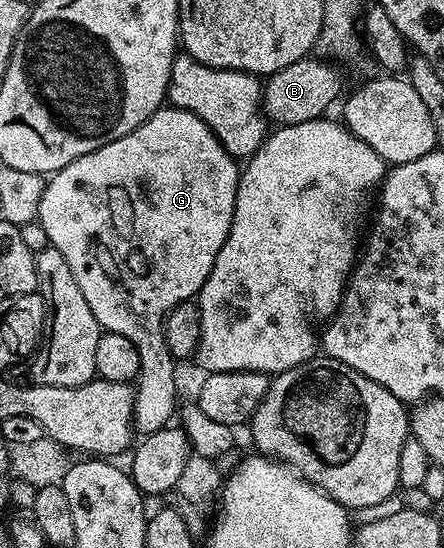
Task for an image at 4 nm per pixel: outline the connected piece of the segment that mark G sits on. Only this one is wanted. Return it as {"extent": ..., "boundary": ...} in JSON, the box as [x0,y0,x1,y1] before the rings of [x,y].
{"extent":[37,107,240,385],"boundary":[[[161,107],[149,119],[145,119],[145,123],[129,131],[129,135],[121,135],[121,139],[113,139],[113,143],[105,143],[105,147],[97,147],[97,151],[89,151],[89,155],[81,155],[81,159],[73,159],[73,163],[69,163],[64,169],[50,174],[49,180],[43,186],[37,220],[41,227],[45,227],[50,248],[65,255],[65,263],[69,263],[69,268],[73,270],[73,279],[77,279],[77,287],[81,287],[81,295],[85,295],[89,311],[93,311],[100,330],[125,335],[125,339],[129,339],[129,343],[137,347],[140,374],[155,373],[155,381],[159,385],[174,383],[177,365],[163,334],[167,313],[173,311],[173,307],[177,307],[182,301],[192,300],[205,283],[205,279],[209,279],[209,271],[213,271],[217,255],[231,230],[240,172],[236,158],[232,157],[229,151],[225,151],[217,135],[213,135],[213,131],[204,121],[197,119],[197,115],[184,109]]]}

